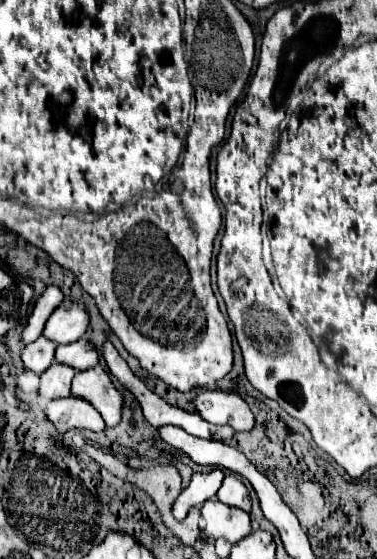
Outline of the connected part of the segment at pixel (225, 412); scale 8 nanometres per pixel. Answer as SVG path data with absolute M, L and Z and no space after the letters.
M201 391L191 403L207 423L231 425L235 431L249 431L255 425L249 405L237 393Z

